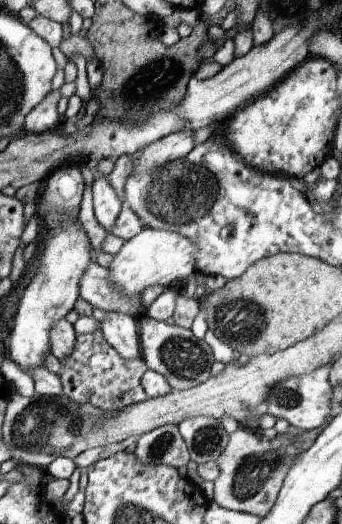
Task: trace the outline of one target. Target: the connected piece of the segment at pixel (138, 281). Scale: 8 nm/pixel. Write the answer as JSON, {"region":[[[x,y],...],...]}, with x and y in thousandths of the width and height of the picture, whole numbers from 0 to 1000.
{"region":[[[418,435],[401,448],[360,462],[354,475],[333,483],[319,502],[319,532],[330,544],[354,548],[371,563],[418,559],[430,548],[518,548],[570,521],[576,475],[585,469],[553,452],[529,452],[506,441]]]}

